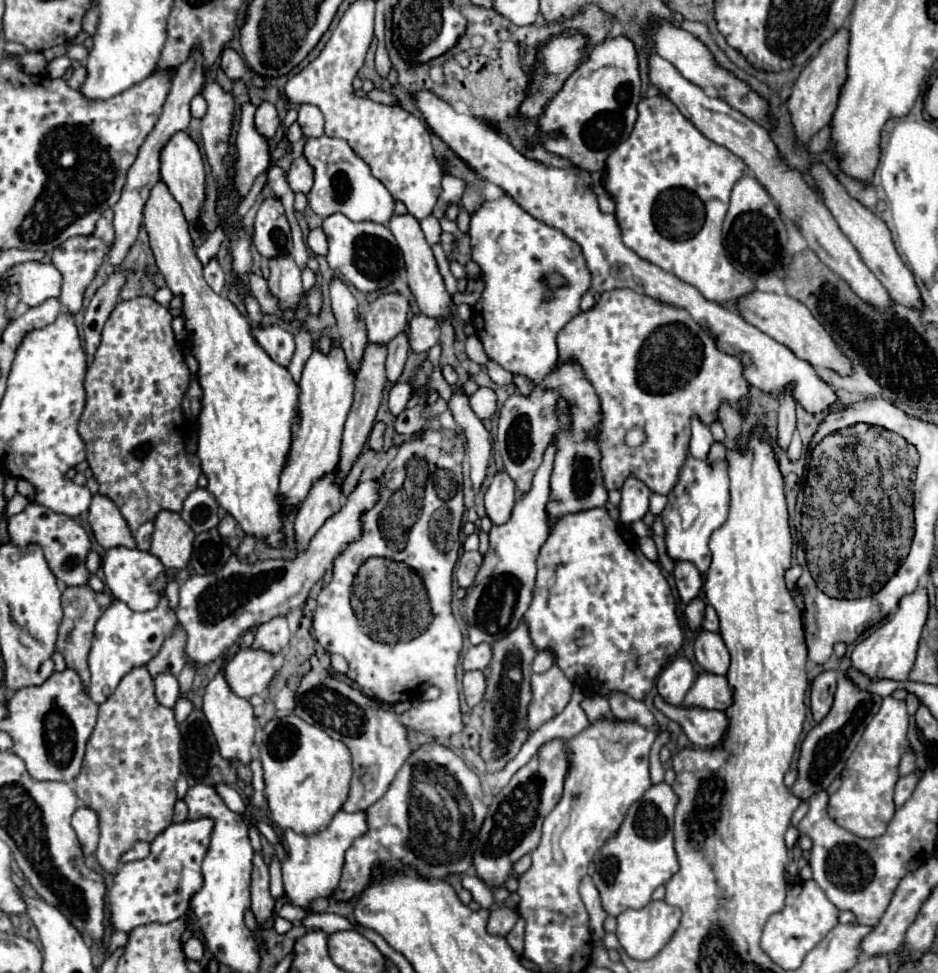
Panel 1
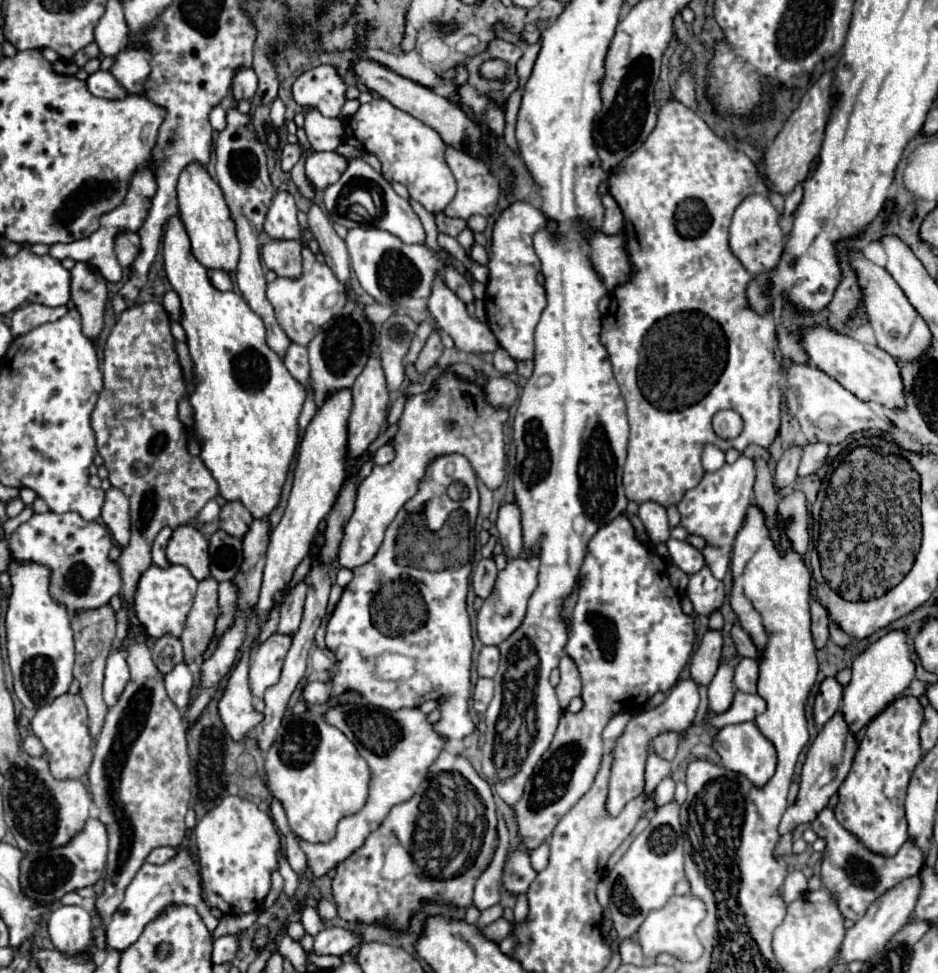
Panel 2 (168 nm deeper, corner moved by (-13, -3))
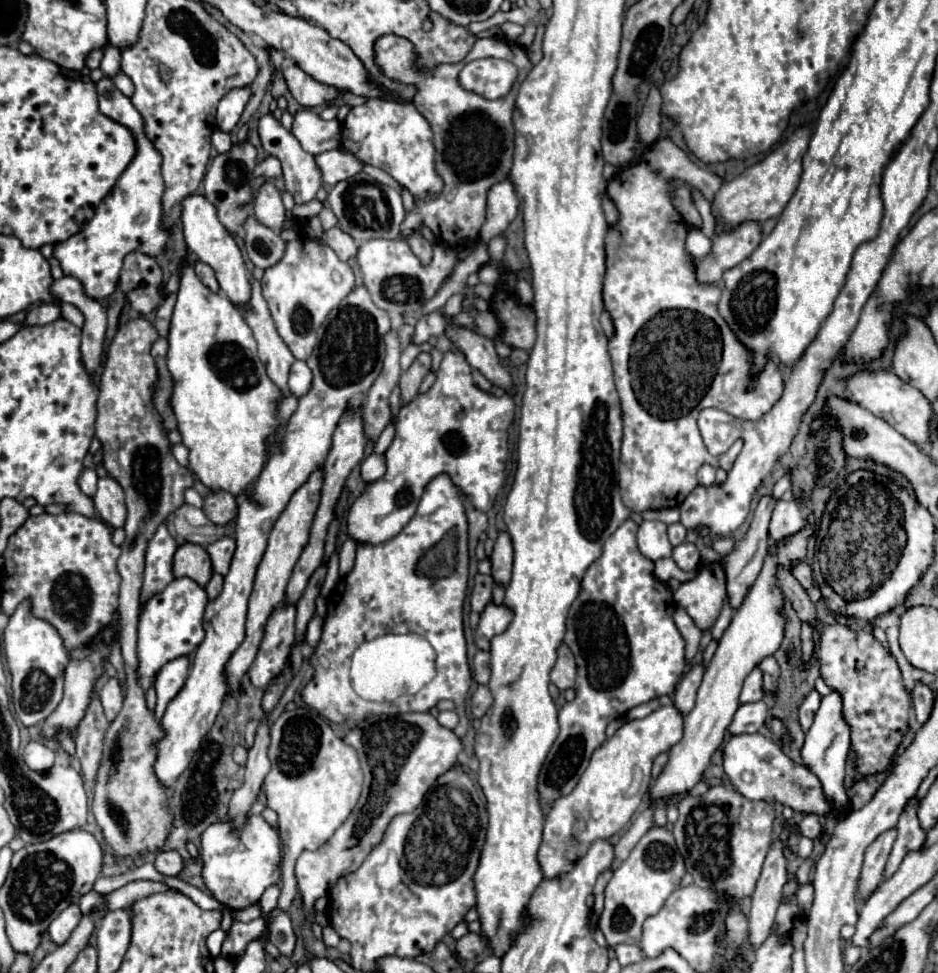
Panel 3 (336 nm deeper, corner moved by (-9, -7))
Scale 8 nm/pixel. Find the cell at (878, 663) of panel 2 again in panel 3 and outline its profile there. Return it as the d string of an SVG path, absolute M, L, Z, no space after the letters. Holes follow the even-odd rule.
M831 691L827 697L823 697L821 707L815 713L815 721L813 721L811 729L807 731L807 739L805 739L805 745L801 751L805 765L819 777L823 791L825 791L825 797L827 797L829 805L833 807L833 819L827 819L825 829L819 837L819 841L823 845L827 845L827 841L831 839L837 823L843 819L841 813L845 813L845 807L849 805L849 797L845 793L845 783L843 783L845 761L847 761L849 749L851 749L851 727L843 717L843 697L839 691Z

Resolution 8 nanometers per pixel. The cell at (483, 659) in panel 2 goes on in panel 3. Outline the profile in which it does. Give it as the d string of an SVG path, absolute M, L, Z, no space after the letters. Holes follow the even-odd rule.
M477 651L475 659L473 659L473 679L481 685L489 683L491 677L491 665L489 665L489 651Z

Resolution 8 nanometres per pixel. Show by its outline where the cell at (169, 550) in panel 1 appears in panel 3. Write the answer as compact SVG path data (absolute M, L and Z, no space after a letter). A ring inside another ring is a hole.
M183 543L181 547L177 547L175 557L173 557L173 575L191 577L201 587L205 587L213 575L209 553L201 545Z

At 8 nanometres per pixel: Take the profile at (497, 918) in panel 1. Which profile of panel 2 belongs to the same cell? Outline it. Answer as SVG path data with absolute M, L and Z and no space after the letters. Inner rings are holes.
M497 919L497 921L493 921L491 925L483 927L483 929L481 929L481 935L487 937L489 941L493 941L493 943L499 943L499 941L505 939L511 931L513 931L513 925L511 925L511 923L507 923L505 919Z

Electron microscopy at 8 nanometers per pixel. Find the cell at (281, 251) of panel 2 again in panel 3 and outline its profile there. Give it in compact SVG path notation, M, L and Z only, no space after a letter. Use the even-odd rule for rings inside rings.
M249 217L245 223L245 249L255 267L267 269L279 263L285 255L285 241L279 231L259 225L255 217Z

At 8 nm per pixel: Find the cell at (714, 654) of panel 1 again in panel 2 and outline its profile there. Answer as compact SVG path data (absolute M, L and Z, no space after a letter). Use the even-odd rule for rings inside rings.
M747 657L741 659L733 677L735 687L743 693L757 693L757 679L759 679L759 663Z

